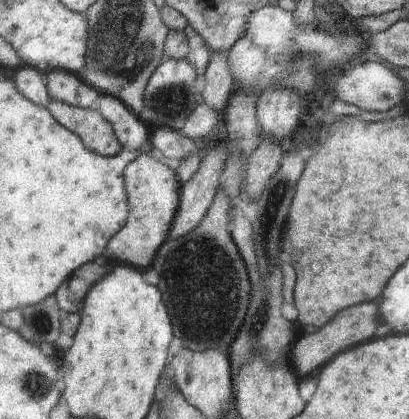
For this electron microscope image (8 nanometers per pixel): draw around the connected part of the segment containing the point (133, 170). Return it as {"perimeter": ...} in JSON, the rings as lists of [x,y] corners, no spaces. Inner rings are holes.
{"perimeter":[[[152,149],[144,150],[141,155],[127,167],[124,173],[126,177],[127,207],[130,214],[127,216],[127,226],[123,228],[112,240],[108,247],[109,259],[124,266],[136,267],[136,270],[144,270],[152,261],[154,255],[158,255],[166,240],[166,235],[172,225],[172,219],[178,208],[178,181],[176,175],[160,161],[160,156]]]}

